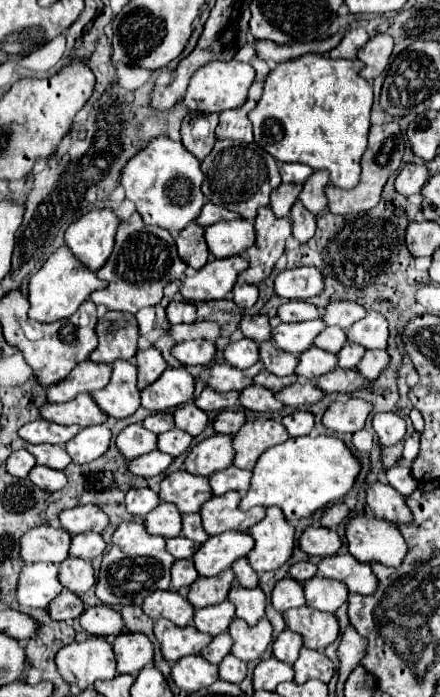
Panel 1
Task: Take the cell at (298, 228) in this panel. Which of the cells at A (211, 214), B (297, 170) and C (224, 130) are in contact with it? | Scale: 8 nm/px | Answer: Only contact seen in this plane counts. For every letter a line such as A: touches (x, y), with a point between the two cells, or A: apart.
A: apart
B: apart
C: apart

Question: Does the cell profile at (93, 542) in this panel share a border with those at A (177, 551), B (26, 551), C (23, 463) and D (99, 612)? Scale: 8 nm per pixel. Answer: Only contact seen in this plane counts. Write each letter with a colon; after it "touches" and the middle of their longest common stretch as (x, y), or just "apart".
A: apart
B: touches (69, 545)
C: apart
D: apart

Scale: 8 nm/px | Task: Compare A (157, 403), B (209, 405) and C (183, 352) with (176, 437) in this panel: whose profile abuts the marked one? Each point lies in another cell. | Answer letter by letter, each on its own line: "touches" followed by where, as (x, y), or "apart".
A: apart
B: apart
C: apart

